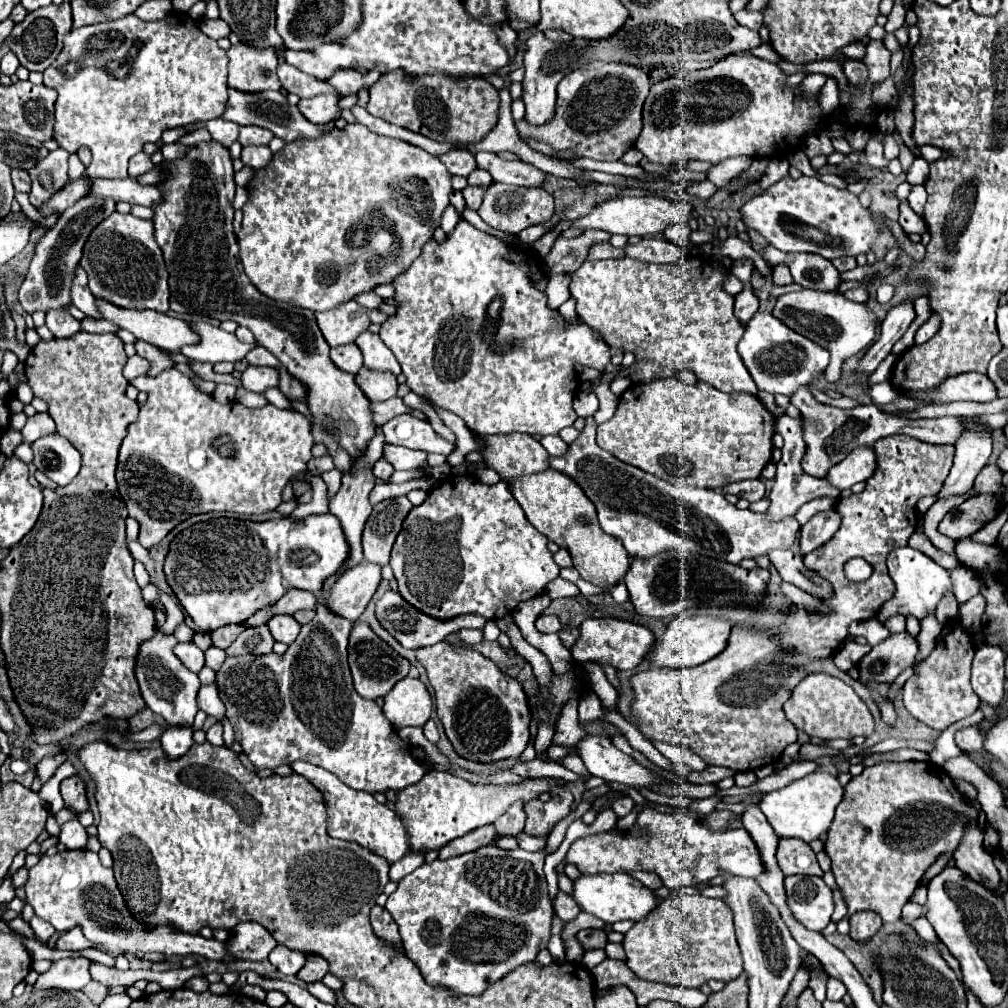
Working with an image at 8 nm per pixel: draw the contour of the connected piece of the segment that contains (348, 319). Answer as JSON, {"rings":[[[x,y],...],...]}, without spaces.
{"rings":[[[344,302],[330,310],[316,314],[318,328],[330,346],[342,346],[356,340],[356,336],[370,326],[368,308],[358,302]]]}

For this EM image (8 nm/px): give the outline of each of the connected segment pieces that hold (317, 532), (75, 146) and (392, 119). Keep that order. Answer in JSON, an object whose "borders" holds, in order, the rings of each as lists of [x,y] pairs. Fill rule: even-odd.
{"borders":[[[[332,514],[308,516],[306,520],[280,518],[268,522],[242,522],[234,518],[216,518],[210,522],[198,522],[174,538],[174,542],[170,544],[170,552],[166,556],[164,572],[176,598],[190,614],[194,624],[204,632],[212,632],[226,624],[244,624],[260,608],[276,604],[290,588],[302,588],[312,594],[318,594],[322,590],[324,580],[334,576],[344,566],[348,556],[350,546],[346,542],[338,518]],[[220,578],[264,578],[264,580],[250,590],[220,592]]],[[[174,12],[156,22],[144,22],[138,16],[128,14],[118,20],[72,28],[64,38],[60,56],[44,70],[44,86],[58,92],[54,102],[56,124],[52,138],[68,154],[76,154],[82,146],[90,148],[92,164],[88,166],[88,176],[126,178],[128,160],[142,152],[146,142],[158,142],[164,130],[220,118],[224,114],[228,104],[226,68],[226,52],[186,14]]],[[[398,72],[398,76],[382,76],[378,84],[370,88],[370,102],[366,110],[376,118],[418,132],[436,142],[476,144],[496,126],[498,108],[500,108],[498,90],[486,80],[466,80],[466,84],[452,84],[452,80],[446,80],[446,76],[420,76],[420,80],[406,80],[406,76]]]]}

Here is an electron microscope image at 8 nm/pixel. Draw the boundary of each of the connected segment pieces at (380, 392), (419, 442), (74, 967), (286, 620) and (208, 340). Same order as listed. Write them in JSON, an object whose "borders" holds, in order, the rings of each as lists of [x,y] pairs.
{"borders":[[[[362,366],[360,372],[356,374],[356,384],[360,386],[360,390],[366,394],[366,398],[370,402],[388,400],[388,398],[396,396],[396,390],[398,390],[396,376],[392,372],[370,370],[366,366]]],[[[400,414],[388,424],[382,426],[386,434],[388,444],[400,444],[412,450],[424,450],[424,452],[436,452],[448,456],[456,450],[454,442],[448,442],[440,438],[432,426],[426,420],[418,420],[408,414]]],[[[84,956],[56,960],[48,972],[38,976],[34,990],[44,990],[44,988],[80,990],[82,986],[86,986],[92,980],[90,964],[92,964],[92,960],[88,960]]],[[[274,616],[268,622],[268,628],[270,628],[274,640],[284,642],[284,644],[292,644],[300,632],[300,624],[292,616]]],[[[194,322],[194,328],[198,328],[198,334],[202,336],[202,344],[186,346],[182,348],[182,354],[196,362],[238,362],[244,360],[244,356],[254,350],[254,344],[240,342],[234,334],[224,332],[212,324],[206,322]]]]}

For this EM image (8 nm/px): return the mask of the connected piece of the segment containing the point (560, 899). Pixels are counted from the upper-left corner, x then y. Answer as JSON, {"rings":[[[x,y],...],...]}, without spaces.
{"rings":[[[558,892],[556,902],[554,902],[554,910],[556,910],[556,914],[562,918],[562,922],[566,924],[566,922],[570,922],[572,918],[576,918],[576,916],[578,916],[580,906],[574,902],[574,898],[572,898],[572,896],[566,896],[566,894]]]}

